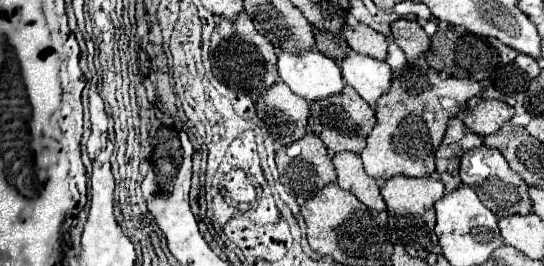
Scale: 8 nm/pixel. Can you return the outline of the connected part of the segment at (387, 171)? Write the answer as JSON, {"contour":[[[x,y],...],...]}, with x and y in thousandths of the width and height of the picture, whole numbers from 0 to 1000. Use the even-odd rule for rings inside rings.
{"contour":[[[754,244],[743,267],[724,267],[724,320],[691,395],[691,470],[673,523],[673,560],[662,583],[673,650],[695,680],[710,680],[724,658],[794,665],[801,650],[798,583],[813,545],[824,455],[886,380],[890,342],[890,312],[813,289],[790,252],[779,259],[772,244]]]}

